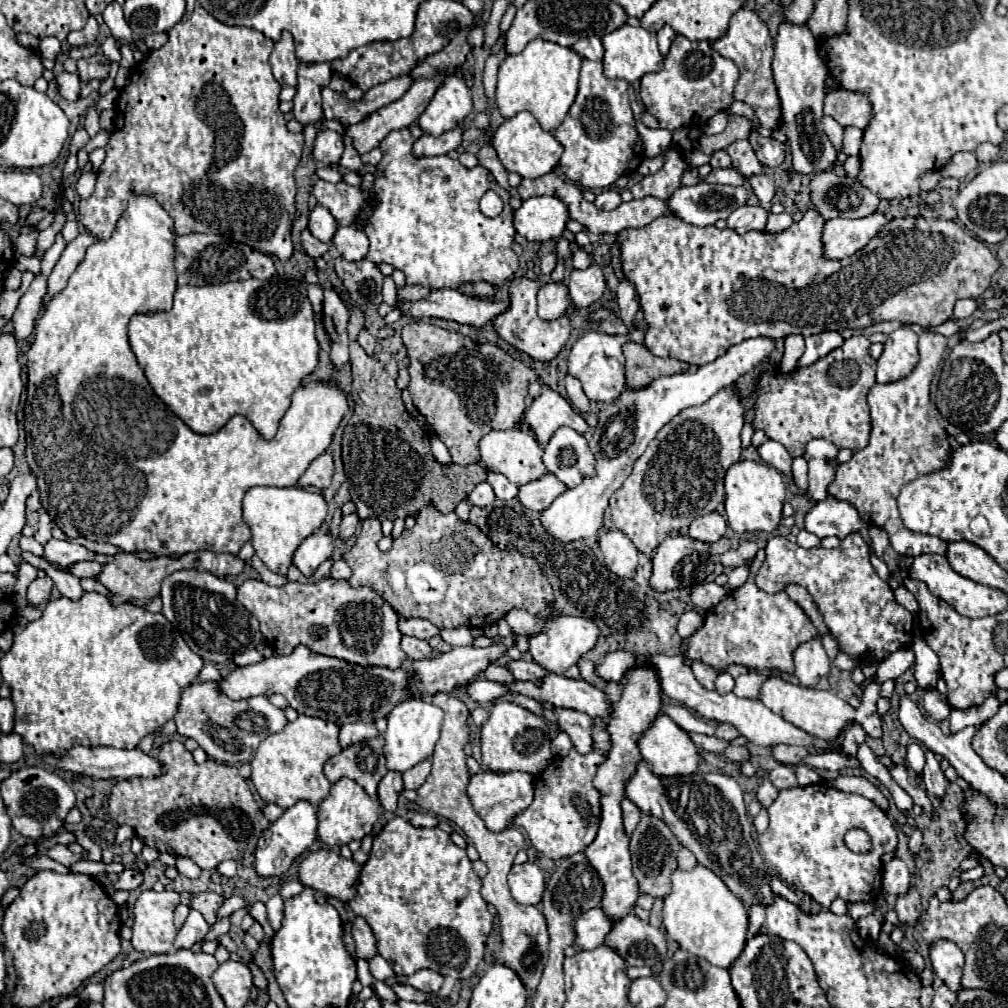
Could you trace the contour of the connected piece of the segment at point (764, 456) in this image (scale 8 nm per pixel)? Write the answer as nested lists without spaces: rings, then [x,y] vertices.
[[[767,440],[757,448],[759,456],[763,462],[767,462],[769,466],[777,468],[779,472],[791,476],[791,456],[789,452],[783,448],[783,444],[775,442],[775,440]]]

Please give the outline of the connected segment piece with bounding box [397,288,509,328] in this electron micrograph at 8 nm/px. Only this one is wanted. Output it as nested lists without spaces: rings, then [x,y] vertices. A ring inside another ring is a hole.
[[[451,288],[433,290],[431,296],[423,300],[415,300],[415,302],[399,300],[397,304],[405,316],[411,316],[415,320],[445,318],[445,320],[455,320],[459,324],[469,324],[477,328],[485,326],[489,320],[505,312],[509,306],[507,302],[481,300],[481,298],[451,290]]]

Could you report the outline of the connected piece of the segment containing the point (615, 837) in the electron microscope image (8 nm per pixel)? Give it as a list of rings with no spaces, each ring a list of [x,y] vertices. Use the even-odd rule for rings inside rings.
[[[649,666],[635,668],[627,674],[625,690],[621,700],[617,702],[615,714],[607,718],[607,732],[611,732],[611,752],[605,754],[605,762],[601,764],[593,784],[601,794],[601,824],[595,840],[587,846],[585,856],[591,862],[591,866],[599,872],[603,884],[605,884],[605,896],[601,900],[601,908],[613,918],[619,920],[627,916],[639,896],[637,880],[631,872],[631,854],[629,854],[629,838],[623,830],[621,820],[621,800],[625,798],[625,784],[631,778],[631,772],[635,772],[639,760],[643,760],[639,752],[639,738],[643,732],[653,724],[655,716],[661,712],[661,688],[657,682],[657,674]]]

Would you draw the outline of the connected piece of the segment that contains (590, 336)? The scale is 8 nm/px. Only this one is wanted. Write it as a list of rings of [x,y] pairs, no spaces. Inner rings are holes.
[[[634,329],[629,335],[587,332],[575,342],[575,346],[569,354],[569,374],[581,382],[583,392],[589,400],[611,404],[621,396],[621,392],[625,390],[625,356],[621,352],[621,346],[635,339],[644,340],[642,330]]]

